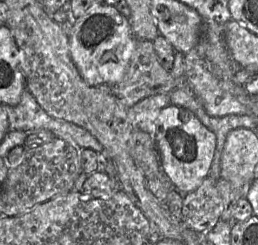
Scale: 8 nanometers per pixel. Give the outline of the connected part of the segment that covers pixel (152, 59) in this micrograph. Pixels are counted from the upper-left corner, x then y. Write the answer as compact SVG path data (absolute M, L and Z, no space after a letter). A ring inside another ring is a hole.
M136 40L136 47L130 59L130 64L123 79L110 86L113 94L130 108L141 100L158 95L169 94L176 87L176 80L171 71L166 71L161 65L152 41Z

